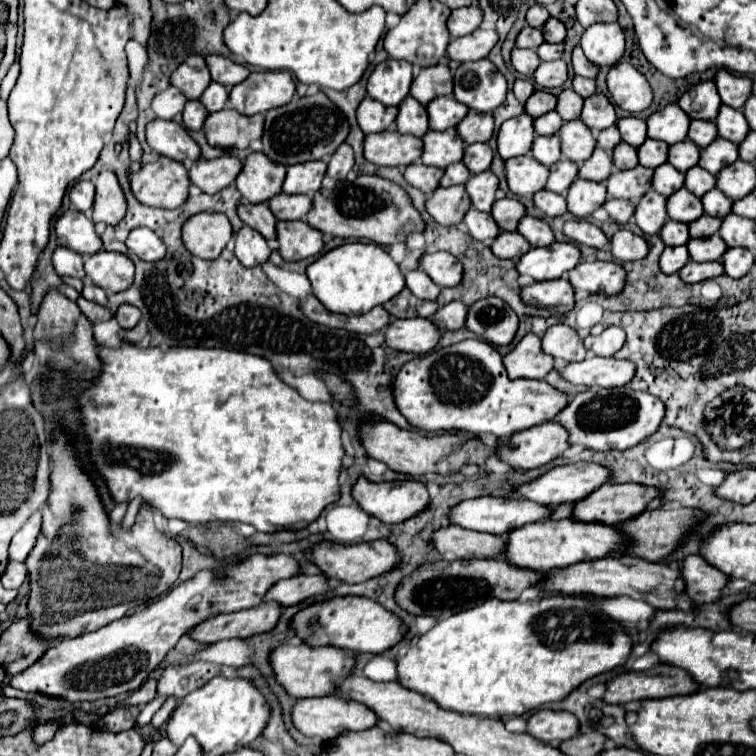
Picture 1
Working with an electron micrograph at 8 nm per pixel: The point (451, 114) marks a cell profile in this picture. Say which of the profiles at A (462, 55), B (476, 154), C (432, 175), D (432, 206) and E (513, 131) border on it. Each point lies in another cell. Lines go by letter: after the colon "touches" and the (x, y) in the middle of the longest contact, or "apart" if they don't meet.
A: apart
B: apart
C: apart
D: apart
E: apart

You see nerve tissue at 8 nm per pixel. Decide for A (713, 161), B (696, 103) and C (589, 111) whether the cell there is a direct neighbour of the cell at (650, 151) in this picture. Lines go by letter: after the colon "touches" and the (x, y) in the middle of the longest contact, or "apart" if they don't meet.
A: apart
B: apart
C: apart

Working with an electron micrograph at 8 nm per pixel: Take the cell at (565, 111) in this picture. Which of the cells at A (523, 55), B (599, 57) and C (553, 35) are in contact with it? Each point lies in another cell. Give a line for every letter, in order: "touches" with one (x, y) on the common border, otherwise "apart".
A: apart
B: apart
C: apart

